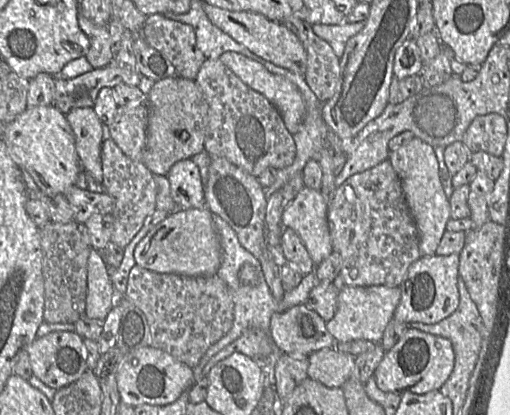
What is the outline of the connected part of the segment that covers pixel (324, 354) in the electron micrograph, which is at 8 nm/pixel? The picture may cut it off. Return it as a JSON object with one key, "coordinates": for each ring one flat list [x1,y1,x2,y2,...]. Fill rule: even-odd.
{"coordinates":[[336,348,315,351,309,355,307,377,330,388,342,387,350,378,355,358]]}

